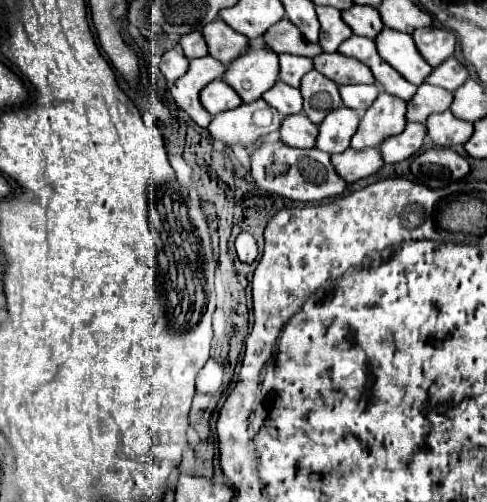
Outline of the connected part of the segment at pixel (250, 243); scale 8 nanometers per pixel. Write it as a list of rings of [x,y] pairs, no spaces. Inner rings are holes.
[[[242,231],[236,237],[236,253],[238,253],[238,259],[244,263],[252,263],[258,257],[258,245],[250,231]]]

